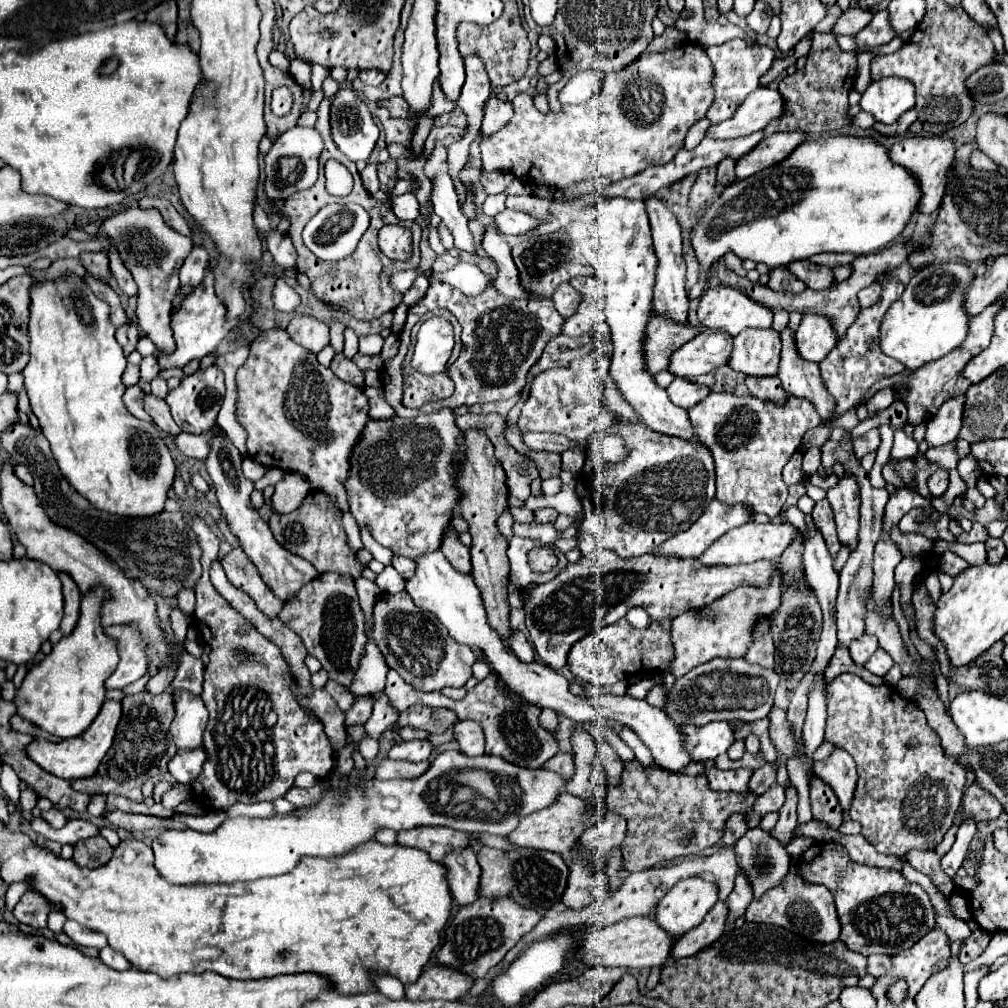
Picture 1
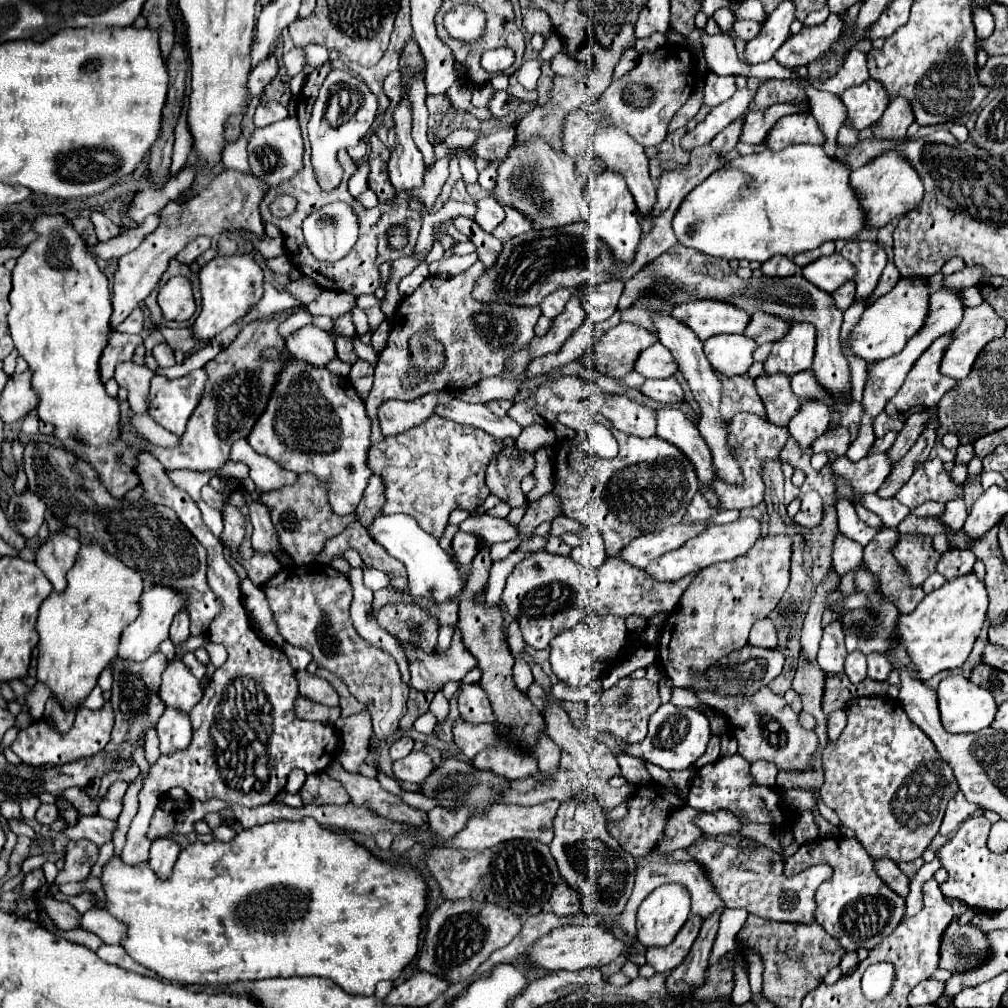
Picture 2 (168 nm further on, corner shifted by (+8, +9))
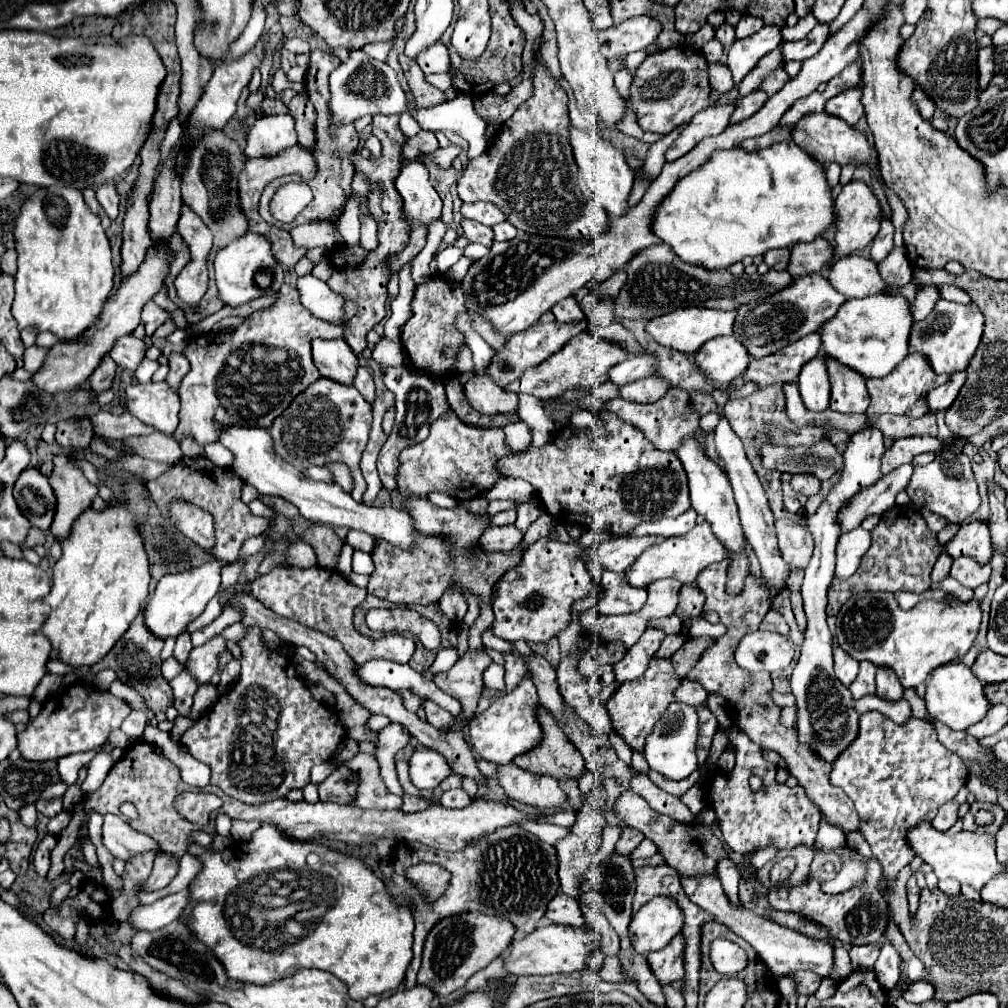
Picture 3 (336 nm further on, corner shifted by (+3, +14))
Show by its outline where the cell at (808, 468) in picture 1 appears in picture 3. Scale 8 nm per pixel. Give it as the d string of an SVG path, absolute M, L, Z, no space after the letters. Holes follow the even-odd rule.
M817 356L801 368L799 380L797 380L801 398L805 406L813 412L823 412L829 408L829 376L827 376L827 362L823 356Z

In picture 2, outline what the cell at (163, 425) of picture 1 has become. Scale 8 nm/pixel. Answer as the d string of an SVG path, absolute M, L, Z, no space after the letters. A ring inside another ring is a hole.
M132 361L116 365L114 379L120 387L128 391L130 407L138 415L148 415L148 387L152 377L154 373L146 365L138 365Z

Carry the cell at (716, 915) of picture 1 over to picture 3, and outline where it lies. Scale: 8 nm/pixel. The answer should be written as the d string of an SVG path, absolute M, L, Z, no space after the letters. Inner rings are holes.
M677 934L669 942L669 946L647 954L649 968L653 970L653 974L661 986L675 984L683 978L683 974L685 974L685 970L683 970L683 948L685 948L683 936Z

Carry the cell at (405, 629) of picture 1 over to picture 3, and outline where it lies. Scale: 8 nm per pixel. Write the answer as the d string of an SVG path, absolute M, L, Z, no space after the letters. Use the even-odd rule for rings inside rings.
M465 652L451 670L437 674L435 684L463 704L463 716L471 718L483 690L483 672L491 664L485 652Z

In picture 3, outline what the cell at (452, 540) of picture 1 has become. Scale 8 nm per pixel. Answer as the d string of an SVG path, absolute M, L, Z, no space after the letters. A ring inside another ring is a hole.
M515 524L509 526L489 526L489 530L485 530L485 534L481 534L479 544L485 550L501 550L501 552L509 552L517 546L517 542L523 540L523 532L515 528Z

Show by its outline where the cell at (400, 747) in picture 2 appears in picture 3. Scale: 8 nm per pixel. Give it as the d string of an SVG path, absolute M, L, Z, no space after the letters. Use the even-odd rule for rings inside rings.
M395 722L387 724L377 734L377 762L381 766L381 778L387 784L387 788L397 796L403 796L403 788L399 784L395 770L395 754L401 752L407 746L407 742L409 742L409 732L405 730L405 726Z

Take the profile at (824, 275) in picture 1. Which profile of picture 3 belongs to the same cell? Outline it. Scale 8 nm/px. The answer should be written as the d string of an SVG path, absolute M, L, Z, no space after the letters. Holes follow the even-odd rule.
M845 256L831 266L827 278L835 290L845 298L865 298L887 290L887 282L881 278L877 264L863 256Z

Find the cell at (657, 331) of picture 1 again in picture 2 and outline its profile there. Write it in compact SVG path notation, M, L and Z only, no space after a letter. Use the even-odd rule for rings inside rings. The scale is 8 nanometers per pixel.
M620 323L592 345L592 359L600 371L610 373L612 377L624 377L632 371L636 355L656 341L658 337L650 329L636 323Z

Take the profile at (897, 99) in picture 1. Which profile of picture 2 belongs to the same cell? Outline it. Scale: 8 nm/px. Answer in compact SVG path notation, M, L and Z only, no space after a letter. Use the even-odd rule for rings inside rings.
M868 79L844 91L842 103L848 107L846 123L854 125L856 129L864 129L882 117L882 113L890 103L890 95L888 91L884 91L882 83Z

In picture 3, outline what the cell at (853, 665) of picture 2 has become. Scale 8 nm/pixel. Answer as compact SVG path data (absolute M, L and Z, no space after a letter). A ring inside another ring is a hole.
M861 662L859 676L855 682L849 686L853 698L863 698L867 694L875 694L875 666L871 662Z

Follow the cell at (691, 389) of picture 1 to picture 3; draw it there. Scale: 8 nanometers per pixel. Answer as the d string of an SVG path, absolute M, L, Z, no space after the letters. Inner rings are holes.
M651 376L651 378L641 378L637 382L631 382L629 386L623 386L619 390L619 396L635 404L653 404L659 398L663 398L669 388L671 384L665 378Z

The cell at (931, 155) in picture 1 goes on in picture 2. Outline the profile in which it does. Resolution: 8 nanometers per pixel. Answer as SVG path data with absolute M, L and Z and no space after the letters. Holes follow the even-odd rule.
M886 151L870 159L866 165L854 169L850 175L850 183L862 197L862 205L868 211L868 225L876 227L890 223L894 217L906 215L908 211L912 211L912 207L918 207L920 197L924 197L924 183L920 175L912 167L912 163L908 163L898 151Z

